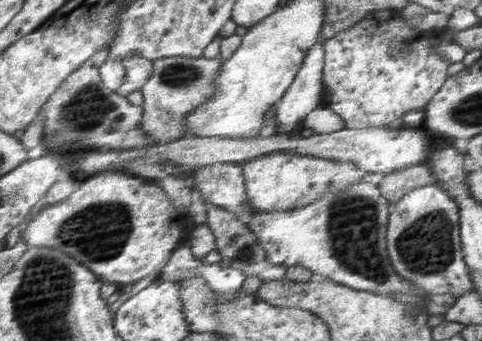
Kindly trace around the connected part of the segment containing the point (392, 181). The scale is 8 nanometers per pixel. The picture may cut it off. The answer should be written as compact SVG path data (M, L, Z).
M421 163L409 167L407 170L383 176L377 186L385 196L385 199L388 199L391 205L395 205L397 200L403 198L403 194L433 182L434 180L429 167L425 163Z

